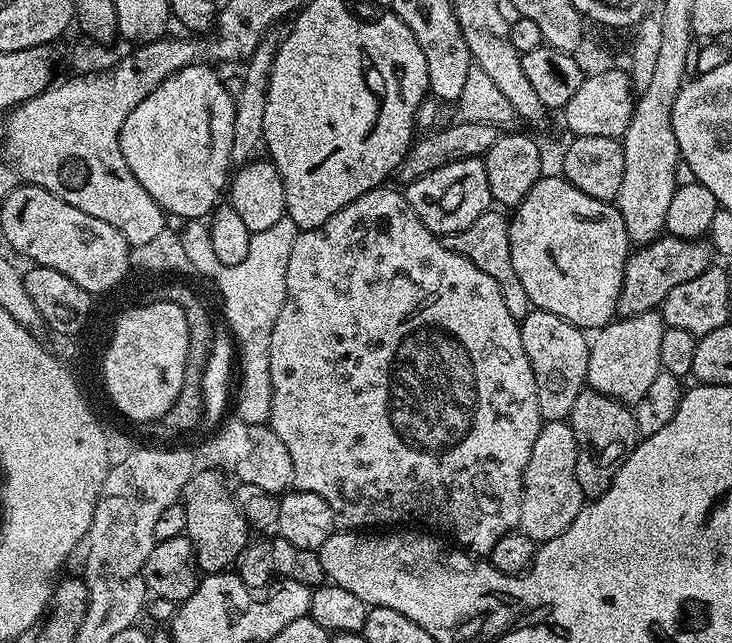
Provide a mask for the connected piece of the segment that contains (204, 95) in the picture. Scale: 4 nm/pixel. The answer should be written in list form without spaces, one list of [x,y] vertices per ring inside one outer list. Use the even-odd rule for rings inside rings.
[[[203,62],[188,64],[178,70],[160,83],[145,100],[138,102],[134,110],[130,110],[120,131],[120,149],[130,170],[134,170],[134,178],[146,186],[150,198],[154,198],[154,202],[158,202],[169,217],[181,216],[180,220],[184,222],[199,220],[217,207],[216,199],[223,188],[225,191],[230,180],[230,146],[234,138],[235,113],[233,93],[228,93],[219,74]]]

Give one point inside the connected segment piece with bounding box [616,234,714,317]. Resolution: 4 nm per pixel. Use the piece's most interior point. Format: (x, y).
(652, 270)

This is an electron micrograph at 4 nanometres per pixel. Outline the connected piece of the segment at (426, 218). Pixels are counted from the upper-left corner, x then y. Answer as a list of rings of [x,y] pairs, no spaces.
[[[471,156],[458,162],[450,162],[413,184],[407,185],[406,195],[414,214],[431,232],[443,238],[466,230],[470,222],[478,222],[482,214],[493,207],[490,182],[486,182],[486,166],[483,159]]]

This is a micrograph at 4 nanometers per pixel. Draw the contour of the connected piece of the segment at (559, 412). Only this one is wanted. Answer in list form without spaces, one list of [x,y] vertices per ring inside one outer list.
[[[533,308],[528,312],[526,318],[519,321],[519,326],[522,350],[526,350],[526,358],[530,358],[530,366],[534,370],[541,421],[567,420],[574,410],[574,401],[588,382],[590,340],[585,329],[541,308]]]

